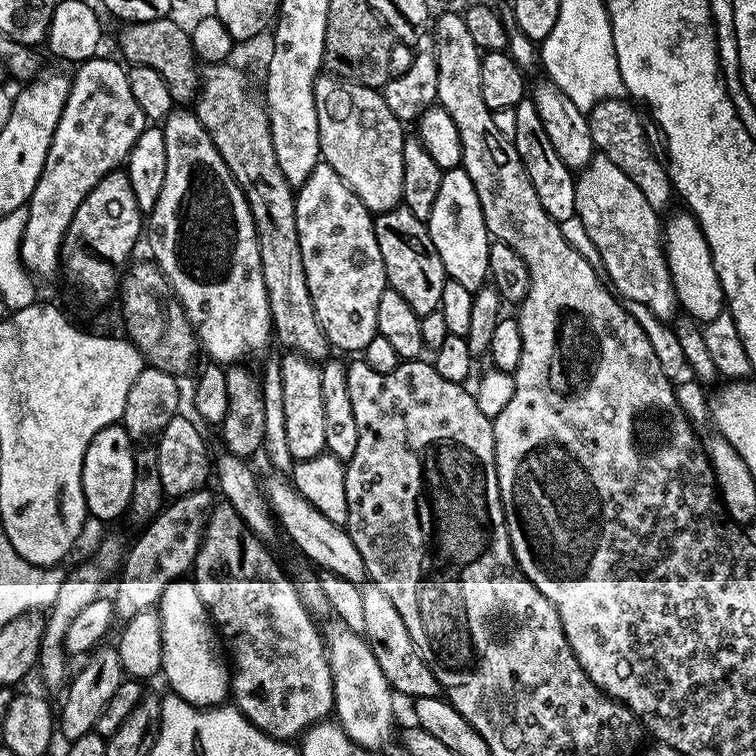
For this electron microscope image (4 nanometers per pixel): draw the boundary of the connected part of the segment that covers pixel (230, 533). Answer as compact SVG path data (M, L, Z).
M223 502L213 503L196 555L194 583L198 590L198 598L202 598L212 623L226 641L226 652L232 667L230 696L235 708L255 728L268 736L292 742L303 737L313 724L327 721L333 715L336 703L334 682L326 640L312 621L313 613L305 608L297 585L291 584L284 577L283 570L276 565L275 558L264 549L264 544L265 541L261 537L249 532L234 506Z

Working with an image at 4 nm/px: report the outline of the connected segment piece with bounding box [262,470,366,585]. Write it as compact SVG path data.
M269 471L269 476L262 480L264 499L274 515L275 521L284 527L286 535L292 539L292 544L308 560L317 564L317 569L338 574L338 578L346 578L350 582L363 585L366 580L362 554L358 554L358 546L350 538L347 527L330 522L326 514L318 514L302 494L293 488L286 479L285 473Z

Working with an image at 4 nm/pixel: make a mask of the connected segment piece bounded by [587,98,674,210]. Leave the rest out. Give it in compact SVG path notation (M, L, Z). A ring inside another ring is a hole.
M627 99L603 100L593 106L587 113L590 126L590 138L595 151L610 158L627 178L642 190L643 197L650 206L657 210L663 210L671 200L674 200L672 178L668 175L668 169L656 157L652 144L648 141L648 132L644 129L645 117L636 113L637 105ZM628 103L628 104L627 104ZM644 119L644 120L643 120Z

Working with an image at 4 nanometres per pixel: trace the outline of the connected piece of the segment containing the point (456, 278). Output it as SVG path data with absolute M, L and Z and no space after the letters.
M464 167L450 168L444 172L438 186L438 198L434 198L434 210L430 210L430 218L426 223L430 242L434 242L438 258L442 258L448 279L466 286L466 290L474 294L479 288L485 287L488 280L490 237L474 182L470 182L470 174L466 174Z

